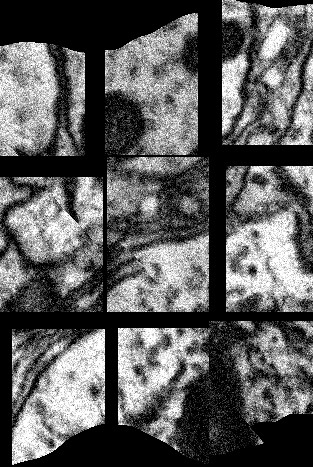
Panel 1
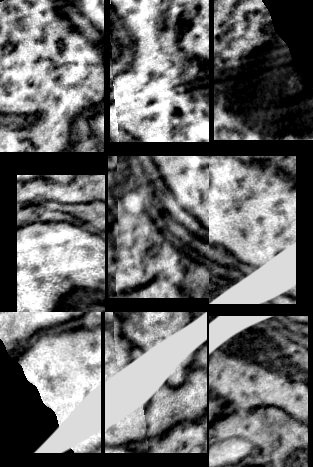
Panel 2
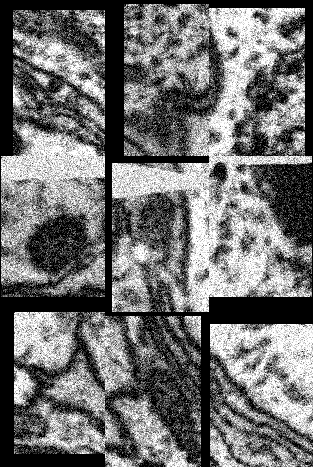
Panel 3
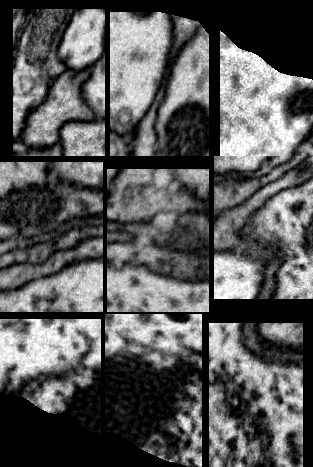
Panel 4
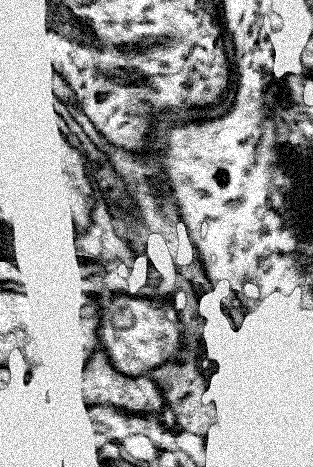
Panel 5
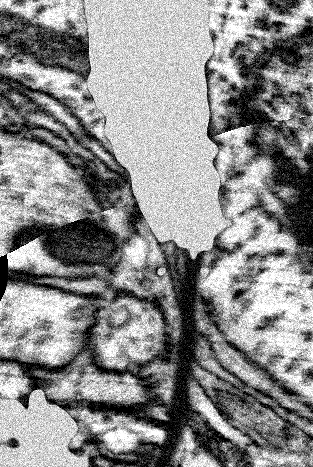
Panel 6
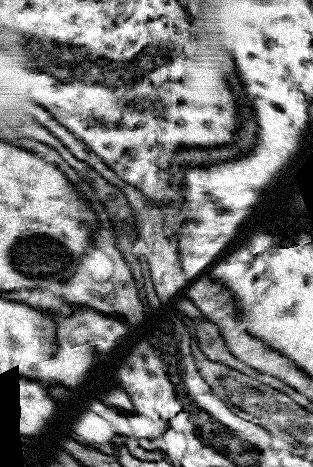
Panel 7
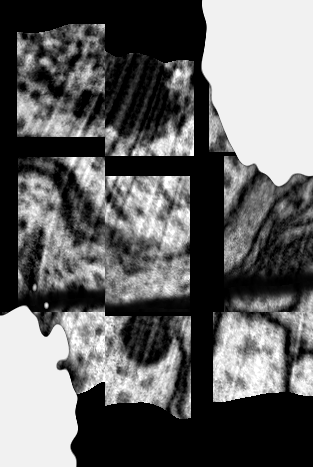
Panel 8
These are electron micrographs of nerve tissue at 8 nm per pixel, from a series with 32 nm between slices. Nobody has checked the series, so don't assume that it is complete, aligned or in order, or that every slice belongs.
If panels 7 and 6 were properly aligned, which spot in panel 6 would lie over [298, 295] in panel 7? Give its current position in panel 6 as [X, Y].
[278, 307]

